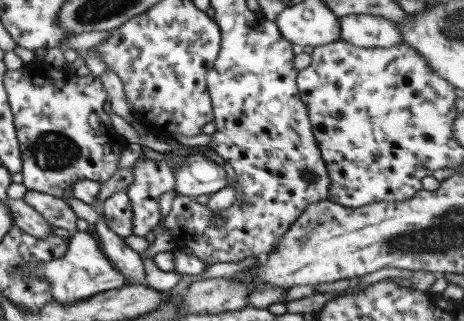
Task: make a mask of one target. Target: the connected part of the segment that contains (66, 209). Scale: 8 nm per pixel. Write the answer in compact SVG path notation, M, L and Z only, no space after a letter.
M27 190L23 201L38 211L52 226L74 232L77 229L77 216L67 201L54 195L35 190Z

